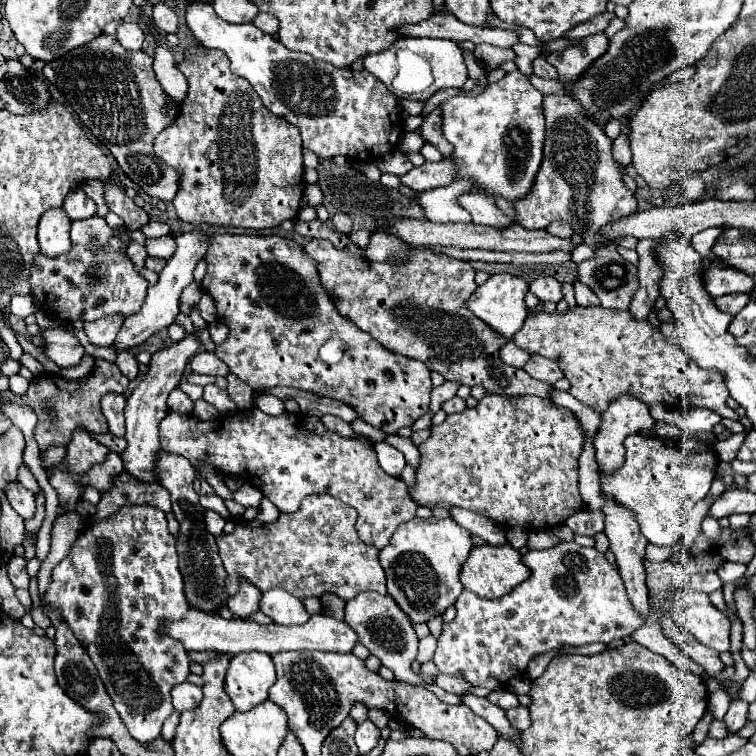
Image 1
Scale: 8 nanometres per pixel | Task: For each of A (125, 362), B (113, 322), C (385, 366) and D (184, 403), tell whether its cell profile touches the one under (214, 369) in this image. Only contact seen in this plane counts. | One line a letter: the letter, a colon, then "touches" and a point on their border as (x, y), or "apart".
A: apart
B: apart
C: touches (222, 360)
D: apart

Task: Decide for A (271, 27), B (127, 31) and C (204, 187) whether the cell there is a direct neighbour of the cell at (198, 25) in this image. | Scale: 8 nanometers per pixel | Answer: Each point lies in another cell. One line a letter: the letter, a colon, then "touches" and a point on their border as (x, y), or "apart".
A: touches (262, 31)
B: apart
C: touches (255, 91)

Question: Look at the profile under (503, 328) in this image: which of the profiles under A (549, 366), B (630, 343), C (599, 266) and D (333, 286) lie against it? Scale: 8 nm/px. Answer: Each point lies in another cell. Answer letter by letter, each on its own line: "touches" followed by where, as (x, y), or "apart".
A: apart
B: touches (521, 326)
C: apart
D: touches (481, 319)

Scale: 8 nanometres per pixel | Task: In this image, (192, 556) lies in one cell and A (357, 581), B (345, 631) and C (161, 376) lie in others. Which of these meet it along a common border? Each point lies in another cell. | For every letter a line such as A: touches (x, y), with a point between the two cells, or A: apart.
A: touches (223, 565)
B: touches (202, 611)
C: touches (159, 467)

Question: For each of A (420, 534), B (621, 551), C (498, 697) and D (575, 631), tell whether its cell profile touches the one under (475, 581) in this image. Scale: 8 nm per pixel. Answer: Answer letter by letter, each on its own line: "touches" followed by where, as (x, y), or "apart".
A: touches (461, 568)
B: apart
C: apart
D: touches (506, 593)

